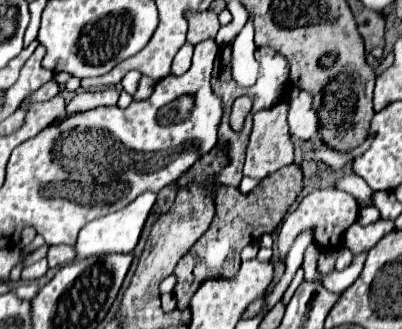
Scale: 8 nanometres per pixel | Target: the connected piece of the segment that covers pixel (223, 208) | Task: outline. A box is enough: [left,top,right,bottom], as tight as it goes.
[174,163,302,309]

